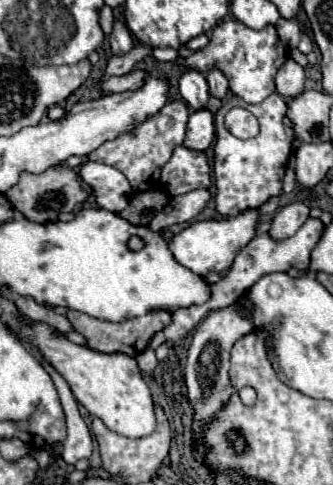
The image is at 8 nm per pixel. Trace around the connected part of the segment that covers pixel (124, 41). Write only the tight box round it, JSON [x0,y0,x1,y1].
[111,23,133,55]

